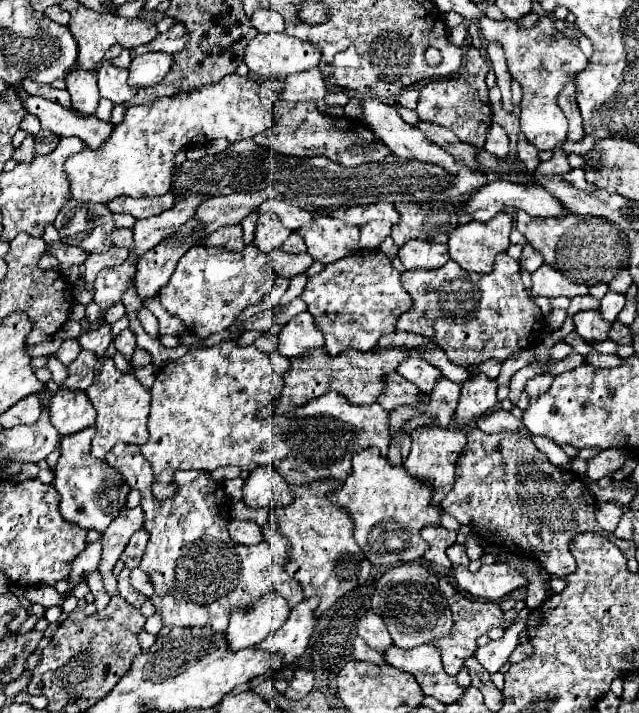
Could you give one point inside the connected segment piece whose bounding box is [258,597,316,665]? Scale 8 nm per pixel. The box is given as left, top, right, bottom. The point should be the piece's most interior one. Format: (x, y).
(290, 641)

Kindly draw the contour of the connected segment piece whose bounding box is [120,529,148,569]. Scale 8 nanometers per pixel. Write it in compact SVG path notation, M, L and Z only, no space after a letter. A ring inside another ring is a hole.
M138 529L138 531L130 537L130 541L128 541L126 549L122 551L120 561L124 561L124 565L126 565L128 569L138 567L138 563L140 563L140 557L142 557L142 553L144 553L146 543L148 543L148 531L146 531L146 529Z

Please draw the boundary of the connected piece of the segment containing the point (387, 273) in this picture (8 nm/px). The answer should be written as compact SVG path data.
M378 249L358 251L352 257L344 257L344 261L326 265L322 273L308 279L302 299L324 333L324 347L330 355L342 353L342 349L348 347L372 349L382 335L396 329L400 313L412 307L412 299L402 287L400 273Z

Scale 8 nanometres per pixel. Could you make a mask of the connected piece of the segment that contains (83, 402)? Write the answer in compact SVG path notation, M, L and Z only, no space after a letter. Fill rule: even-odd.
M58 391L50 401L50 421L60 435L72 435L94 425L96 411L84 391Z

